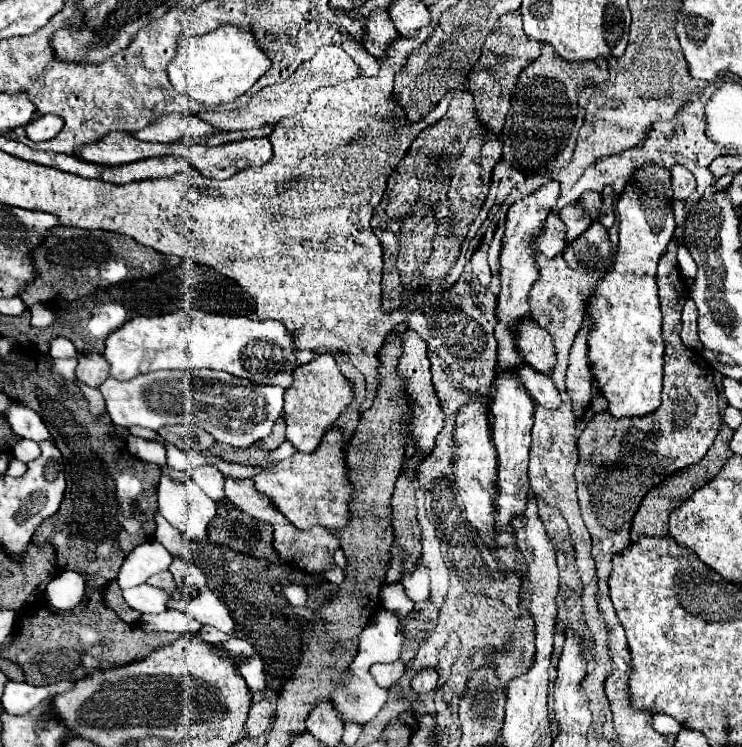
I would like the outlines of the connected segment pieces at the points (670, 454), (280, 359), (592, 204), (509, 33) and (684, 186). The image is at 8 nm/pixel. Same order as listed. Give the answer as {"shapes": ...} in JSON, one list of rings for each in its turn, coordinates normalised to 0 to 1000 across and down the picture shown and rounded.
{"shapes":[[[[907,317],[896,341],[888,349],[885,360],[885,382],[888,382],[888,400],[891,400],[891,416],[894,416],[894,454],[896,454],[896,505],[894,505],[894,539],[885,550],[867,556],[867,558],[826,558],[823,553],[807,553],[799,558],[799,564],[786,574],[778,598],[780,598],[780,625],[775,633],[778,641],[778,665],[783,676],[786,697],[799,719],[799,746],[805,751],[805,770],[807,770],[807,807],[813,826],[821,834],[832,831],[829,815],[818,799],[818,772],[823,767],[823,746],[829,740],[837,740],[848,727],[848,708],[853,687],[858,684],[858,676],[864,673],[864,665],[880,649],[891,647],[894,639],[929,625],[947,614],[953,601],[961,596],[961,588],[972,569],[969,542],[966,542],[966,518],[961,510],[961,491],[956,483],[947,481],[939,470],[920,462],[915,446],[918,446],[918,416],[926,403],[929,387],[918,371],[915,355],[912,355],[912,320]]],[[[209,414],[209,424],[179,424],[166,438],[152,443],[142,456],[139,478],[150,489],[147,505],[158,510],[174,510],[190,499],[214,497],[214,494],[292,494],[306,497],[317,505],[336,507],[349,515],[376,515],[389,518],[395,513],[395,497],[398,497],[398,448],[389,443],[379,430],[357,427],[357,430],[341,430],[333,424],[317,424],[317,422],[292,422],[279,419],[274,414],[257,414],[257,416],[239,416],[217,422],[217,414]]],[[[794,256],[783,264],[783,277],[794,282],[796,293],[802,296],[807,290],[807,282],[810,282],[810,274],[813,274],[813,266],[810,266],[810,258],[802,258],[802,256]]],[[[686,17],[686,20],[675,23],[675,28],[670,28],[670,33],[664,36],[664,44],[659,44],[656,55],[651,58],[648,76],[629,100],[629,122],[640,133],[643,159],[648,162],[648,167],[654,173],[659,173],[662,183],[673,183],[673,178],[681,167],[681,159],[683,159],[683,151],[689,143],[689,124],[694,122],[699,98],[716,82],[721,82],[721,76],[726,76],[726,71],[729,71],[729,58],[713,55],[708,50],[699,17]]],[[[920,221],[904,224],[904,245],[907,245],[907,266],[910,269],[923,269],[937,256],[937,240]]]]}

